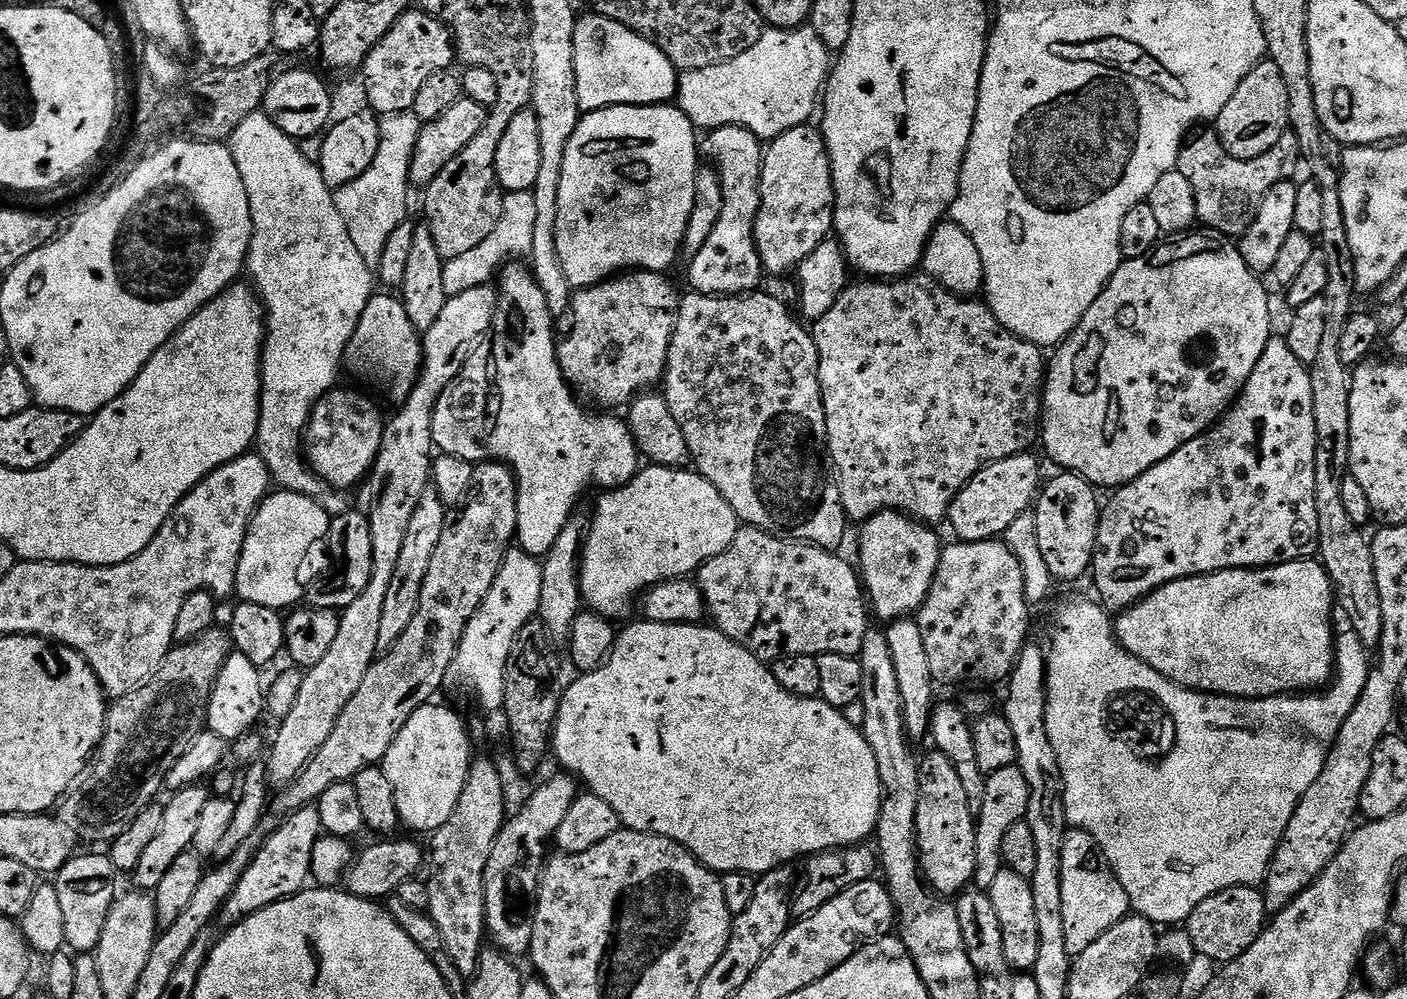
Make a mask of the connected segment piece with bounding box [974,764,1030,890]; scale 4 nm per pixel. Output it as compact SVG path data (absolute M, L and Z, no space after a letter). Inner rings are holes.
M1015 764L1006 766L997 772L989 772L986 777L986 796L983 799L981 812L974 816L976 821L974 884L977 889L983 890L994 886L994 878L998 878L998 874L1004 868L1002 838L1006 838L1006 830L1010 830L1010 826L1014 826L1019 820L1025 819L1030 806L1030 786L1026 783L1022 770Z

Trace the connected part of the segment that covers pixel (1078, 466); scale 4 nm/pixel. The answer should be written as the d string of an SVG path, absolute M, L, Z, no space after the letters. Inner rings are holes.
M1212 234L1192 235L1181 235L1177 244L1161 243L1142 258L1124 260L1102 290L1102 294L1098 294L1094 306L1086 310L1082 322L1055 349L1056 357L1053 360L1051 357L1047 365L1042 393L1042 444L1044 440L1044 448L1048 451L1049 458L1057 464L1057 469L1076 472L1097 489L1123 488L1125 484L1146 474L1146 470L1150 470L1158 462L1170 458L1170 454L1186 446L1186 442L1198 438L1213 427L1244 391L1250 374L1254 374L1254 366L1258 366L1262 358L1262 350L1266 350L1269 340L1273 339L1272 308L1268 305L1268 292L1260 281L1263 279L1241 260L1239 247L1228 238L1217 238Z

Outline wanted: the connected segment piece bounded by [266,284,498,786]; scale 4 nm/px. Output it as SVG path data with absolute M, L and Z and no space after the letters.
M492 284L474 286L474 290L466 290L457 296L448 297L446 306L442 306L442 315L435 320L434 326L423 333L422 336L422 367L420 377L412 386L412 393L407 400L399 405L400 408L385 423L382 434L382 446L378 450L376 464L372 467L370 479L367 481L368 488L372 491L372 505L366 508L366 515L370 522L370 538L374 545L374 566L370 570L370 583L350 606L346 606L340 612L340 625L334 642L330 645L330 651L326 658L318 662L318 666L307 669L303 673L301 689L298 692L290 712L279 721L280 729L276 732L276 741L271 741L272 757L266 760L268 779L273 785L287 786L293 784L300 776L300 772L322 750L326 738L334 734L334 726L346 710L346 702L354 698L358 686L362 686L362 678L366 678L366 670L377 660L381 651L378 646L378 629L382 618L382 609L386 602L386 594L390 591L390 581L394 578L394 569L398 566L398 557L402 555L402 545L406 538L406 530L410 527L410 517L414 510L418 510L418 502L422 494L429 491L432 479L432 462L434 459L434 445L432 443L432 427L434 426L434 414L436 404L440 396L452 385L460 371L466 366L466 362L475 354L477 343L489 335L492 325L496 323L496 306L498 303L498 292Z

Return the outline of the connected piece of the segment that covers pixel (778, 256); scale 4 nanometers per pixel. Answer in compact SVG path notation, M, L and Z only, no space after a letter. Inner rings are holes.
M811 123L794 126L763 149L760 162L760 209L754 226L756 249L760 255L760 267L765 273L780 276L783 272L799 269L802 261L814 254L822 241L833 235L836 222L836 191L832 181L830 154L823 131L812 128Z

